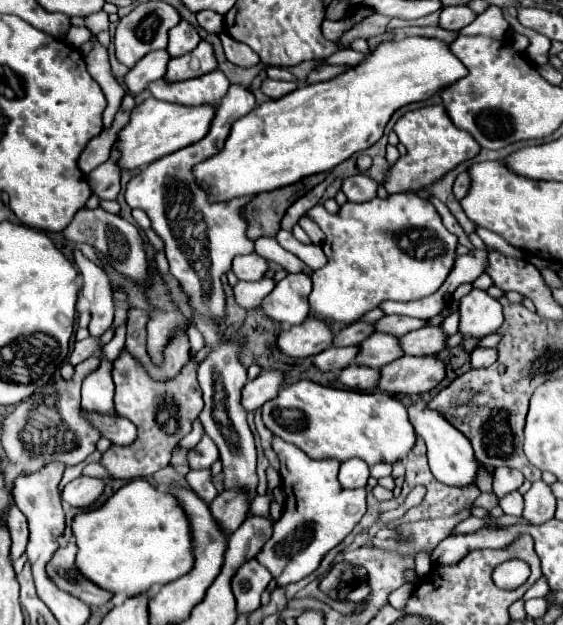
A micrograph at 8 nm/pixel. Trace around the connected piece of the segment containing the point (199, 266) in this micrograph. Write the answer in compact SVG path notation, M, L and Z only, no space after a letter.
M230 85L226 97L220 101L220 107L216 107L216 115L210 123L210 131L204 139L200 139L198 143L192 143L190 147L178 149L176 153L170 153L150 165L146 165L140 175L136 175L126 189L126 203L130 207L138 207L142 211L146 211L146 215L152 221L152 229L162 237L164 245L166 245L166 257L170 263L170 273L178 279L182 291L188 297L188 305L192 309L192 325L202 333L204 337L204 345L210 347L210 353L206 355L206 359L198 365L198 383L200 389L204 393L204 409L200 413L200 421L204 425L206 435L216 443L218 451L220 451L220 461L222 461L222 475L224 475L224 489L240 489L246 493L248 503L256 497L256 485L258 485L258 477L256 477L256 447L254 447L254 437L252 431L246 423L246 411L240 407L240 391L246 383L246 369L240 363L240 351L242 351L242 341L236 339L234 335L226 335L226 325L224 325L224 317L226 317L226 295L222 289L222 275L226 271L230 271L230 263L236 255L246 255L254 251L254 241L250 241L248 237L244 237L244 223L240 223L240 215L236 215L236 211L240 211L242 203L248 203L250 197L244 199L234 199L234 201L224 201L224 203L208 203L208 199L204 199L204 193L196 187L192 173L190 173L190 165L196 165L204 159L208 159L208 155L214 155L224 139L230 133L230 125L244 117L246 113L250 113L256 107L256 99L254 93L244 87L244 85Z

